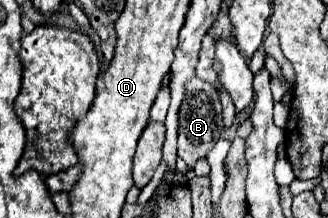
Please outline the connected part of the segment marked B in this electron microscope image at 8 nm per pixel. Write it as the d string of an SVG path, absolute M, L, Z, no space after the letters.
M192 78L188 82L188 88L186 88L186 94L184 94L184 104L180 106L180 116L178 116L178 156L186 162L188 166L188 174L186 178L192 180L194 178L194 164L196 160L204 158L212 148L214 144L218 142L220 138L220 132L222 132L222 118L220 118L220 96L218 92L214 90L212 84L200 80L200 78Z

